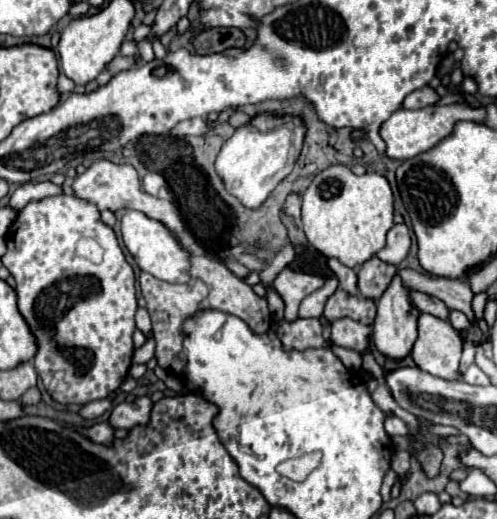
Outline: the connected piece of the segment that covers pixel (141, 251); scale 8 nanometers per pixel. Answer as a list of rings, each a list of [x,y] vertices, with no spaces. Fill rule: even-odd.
[[[127,210],[121,218],[121,236],[125,248],[143,272],[149,272],[155,278],[171,284],[181,284],[189,280],[189,252],[179,246],[175,236],[161,222],[147,218],[143,212]]]

